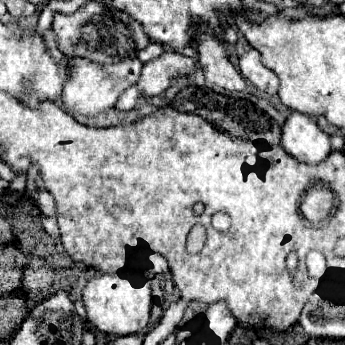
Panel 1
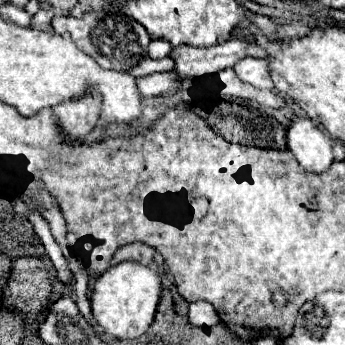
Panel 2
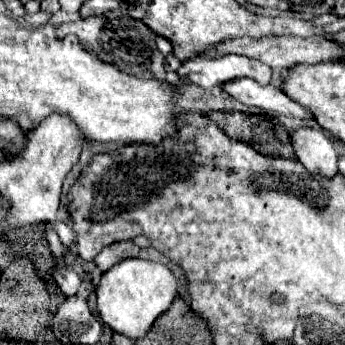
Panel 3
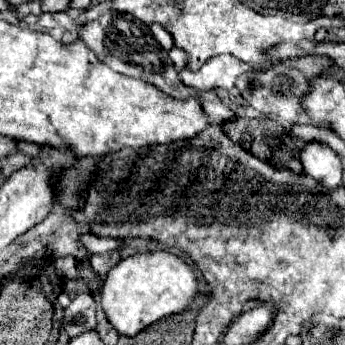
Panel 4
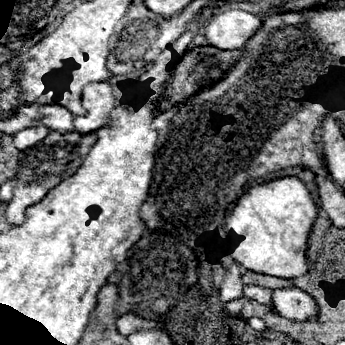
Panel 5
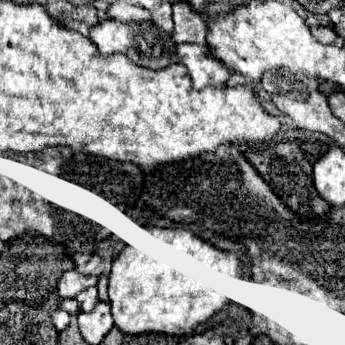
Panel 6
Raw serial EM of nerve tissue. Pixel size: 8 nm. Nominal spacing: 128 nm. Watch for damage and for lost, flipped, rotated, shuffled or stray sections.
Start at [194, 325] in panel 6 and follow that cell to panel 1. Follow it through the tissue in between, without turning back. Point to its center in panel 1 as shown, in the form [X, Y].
[119, 303]

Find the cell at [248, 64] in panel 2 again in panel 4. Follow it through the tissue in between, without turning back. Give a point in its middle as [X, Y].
[222, 72]

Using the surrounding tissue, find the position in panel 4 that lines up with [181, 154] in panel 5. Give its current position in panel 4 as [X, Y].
[193, 174]

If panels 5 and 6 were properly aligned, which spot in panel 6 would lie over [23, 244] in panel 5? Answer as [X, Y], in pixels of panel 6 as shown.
[61, 42]

